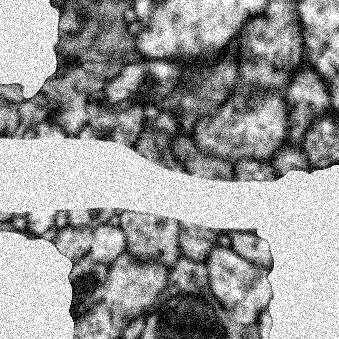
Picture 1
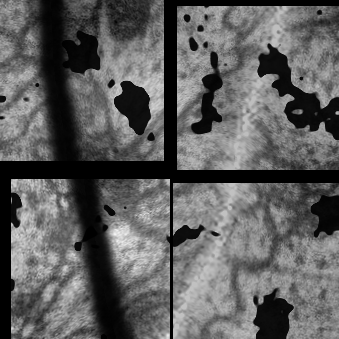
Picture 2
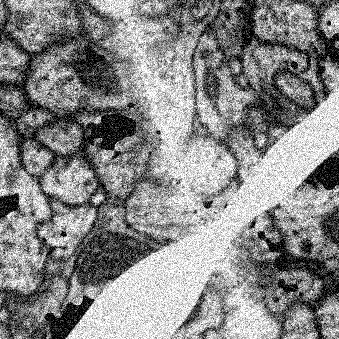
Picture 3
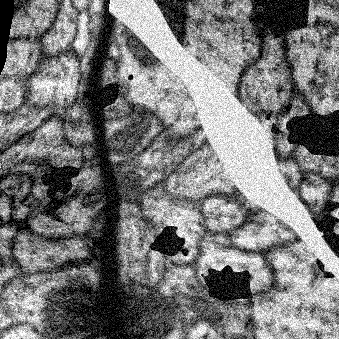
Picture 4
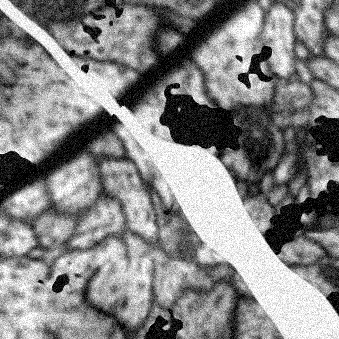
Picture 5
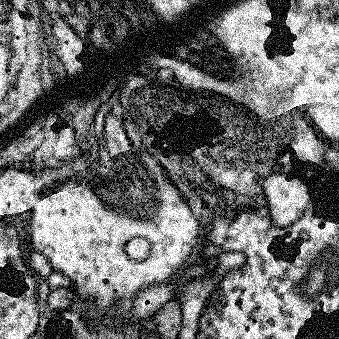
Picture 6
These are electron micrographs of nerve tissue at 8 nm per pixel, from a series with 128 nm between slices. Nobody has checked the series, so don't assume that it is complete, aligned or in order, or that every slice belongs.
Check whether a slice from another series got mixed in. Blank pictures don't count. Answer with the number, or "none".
6

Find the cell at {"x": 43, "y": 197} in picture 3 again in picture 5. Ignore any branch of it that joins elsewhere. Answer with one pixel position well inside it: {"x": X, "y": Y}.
{"x": 17, "y": 306}

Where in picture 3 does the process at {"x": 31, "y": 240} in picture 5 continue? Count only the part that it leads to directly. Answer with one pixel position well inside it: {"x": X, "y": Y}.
{"x": 72, "y": 182}

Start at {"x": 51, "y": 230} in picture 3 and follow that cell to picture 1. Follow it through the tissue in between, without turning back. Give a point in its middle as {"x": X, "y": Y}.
{"x": 239, "y": 285}

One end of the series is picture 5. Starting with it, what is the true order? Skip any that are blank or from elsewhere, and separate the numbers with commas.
5, 2, 4, 1, 3

